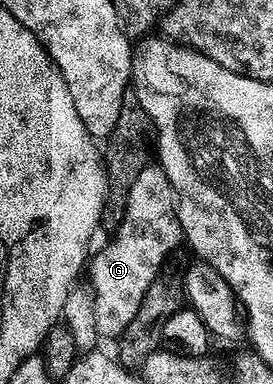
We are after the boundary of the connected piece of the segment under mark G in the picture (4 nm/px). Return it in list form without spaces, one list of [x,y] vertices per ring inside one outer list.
[[[156,164],[146,165],[143,171],[139,171],[135,183],[131,183],[125,214],[119,227],[112,230],[110,237],[113,238],[97,254],[92,254],[87,265],[87,277],[89,273],[89,281],[93,284],[91,294],[94,301],[95,327],[102,338],[117,339],[127,327],[127,323],[135,319],[139,303],[143,303],[143,295],[147,295],[147,291],[158,280],[157,272],[160,271],[161,264],[168,259],[169,252],[183,241],[181,224],[177,218],[177,194],[173,192],[167,175]]]

